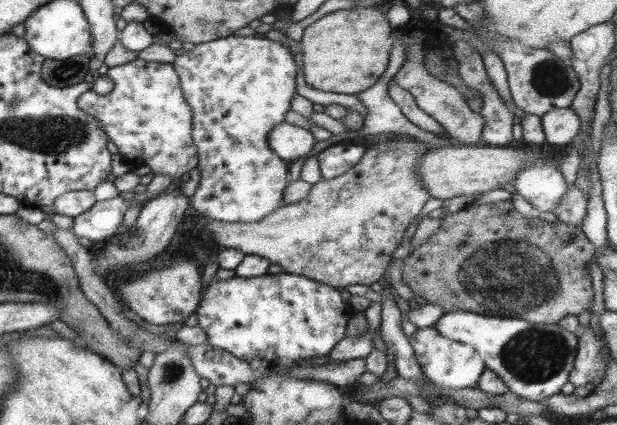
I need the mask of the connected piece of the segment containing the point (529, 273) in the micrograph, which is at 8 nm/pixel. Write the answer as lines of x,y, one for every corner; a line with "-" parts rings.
508,200
471,204
441,220
428,240
404,258
401,275
413,294
427,303
440,305
443,313
466,309
486,317
517,318
532,325
549,325
591,307
592,286
587,268
594,251
580,228
560,221
548,224
537,216
524,217

